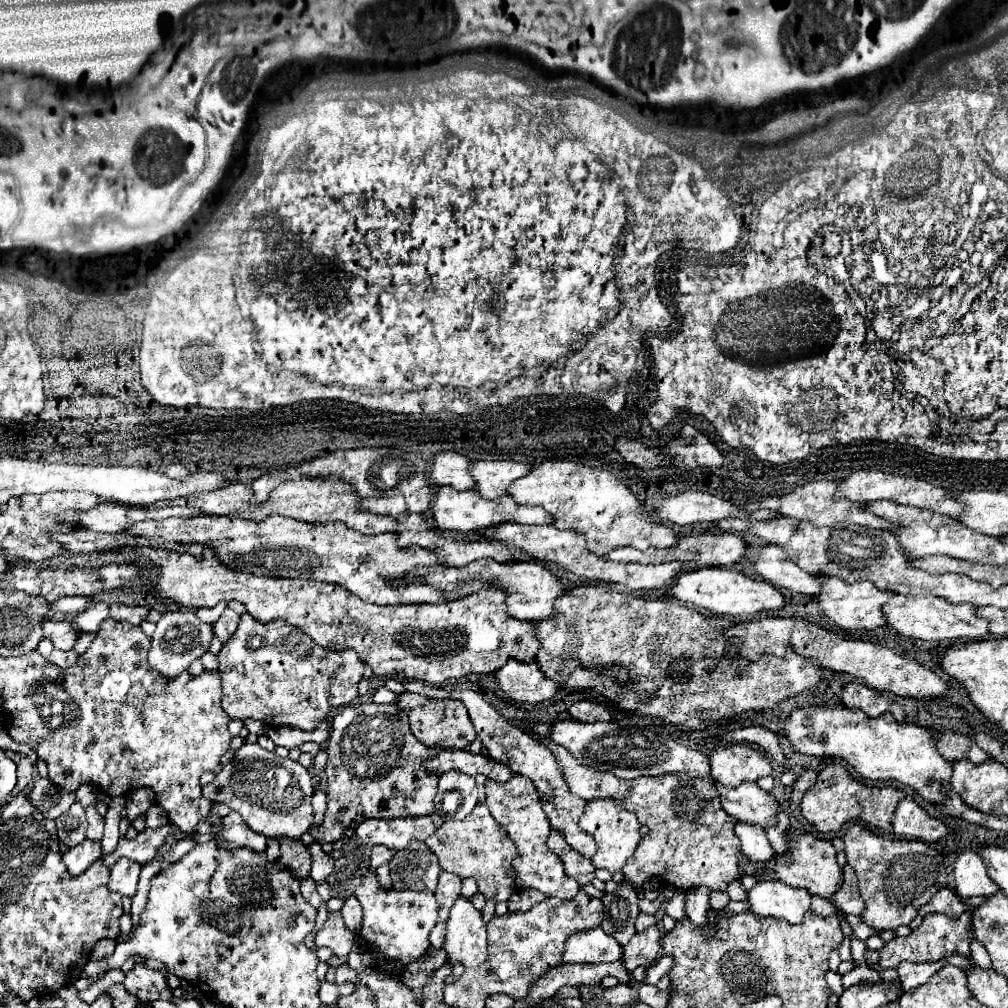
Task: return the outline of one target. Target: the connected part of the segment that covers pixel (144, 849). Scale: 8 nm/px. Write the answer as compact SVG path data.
M165 824L165 826L155 828L155 830L153 828L145 828L133 840L121 838L117 850L113 854L101 856L101 860L105 862L105 866L113 866L119 858L125 856L125 858L129 858L133 862L147 864L147 862L151 862L155 858L157 850L167 842L169 836L175 836L179 840L191 838L191 836L185 836L185 832L181 832L179 828L173 828L173 824Z

